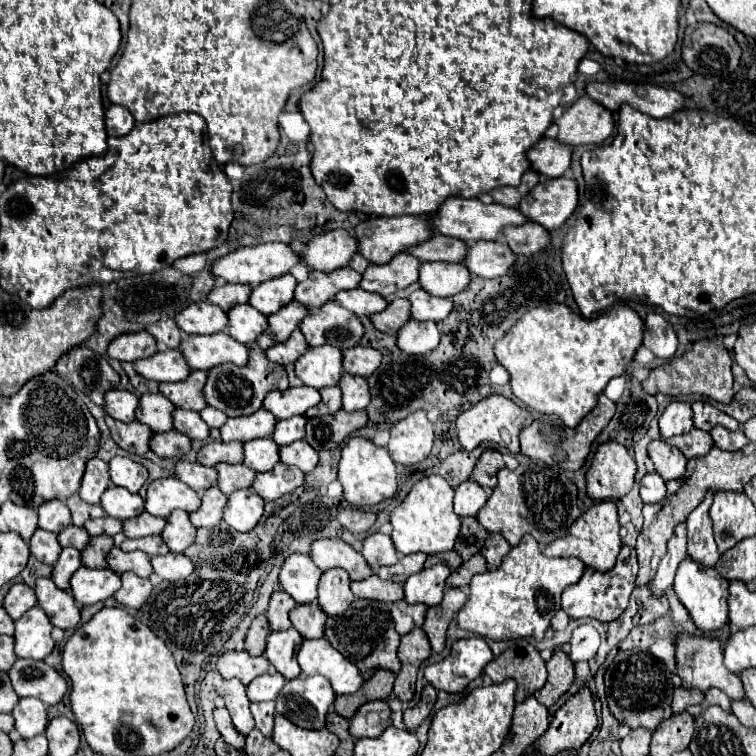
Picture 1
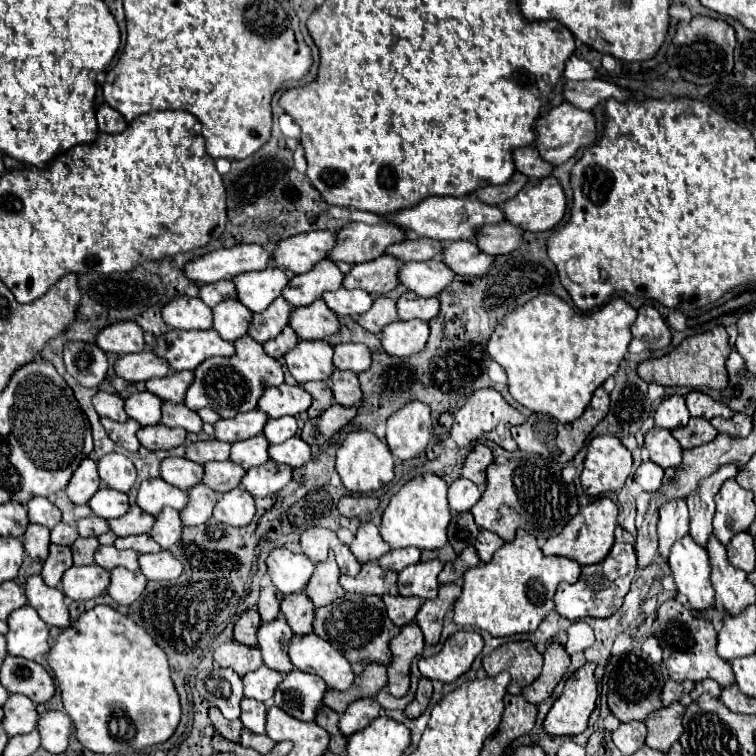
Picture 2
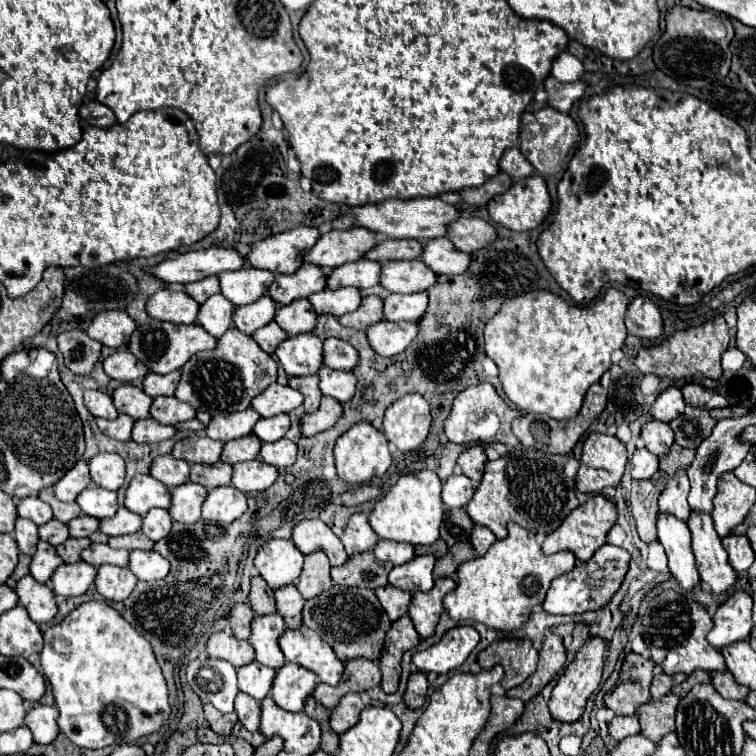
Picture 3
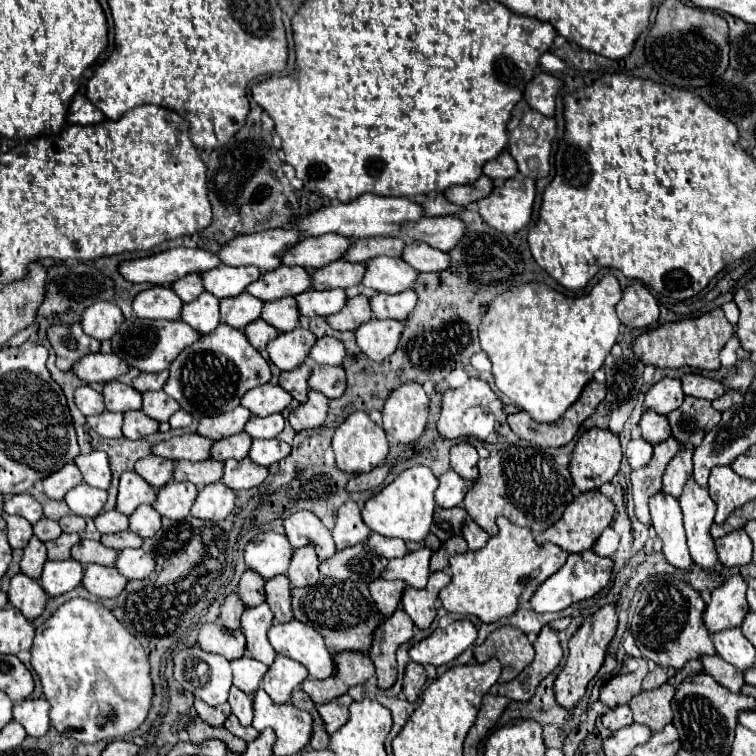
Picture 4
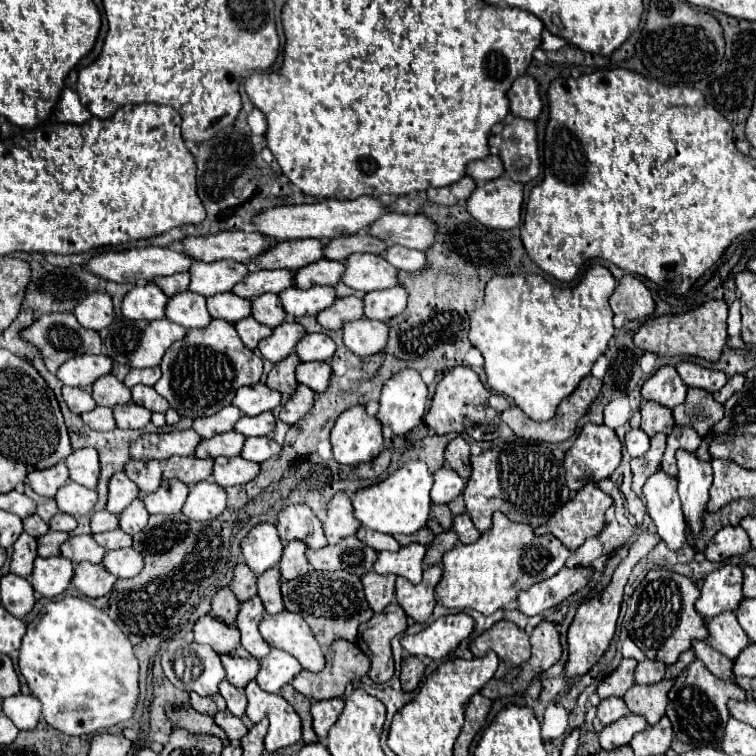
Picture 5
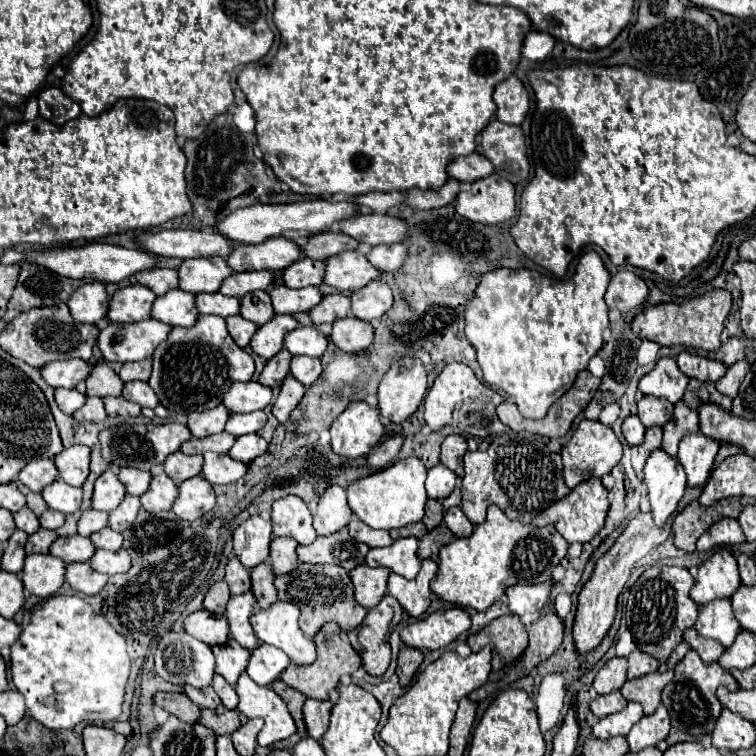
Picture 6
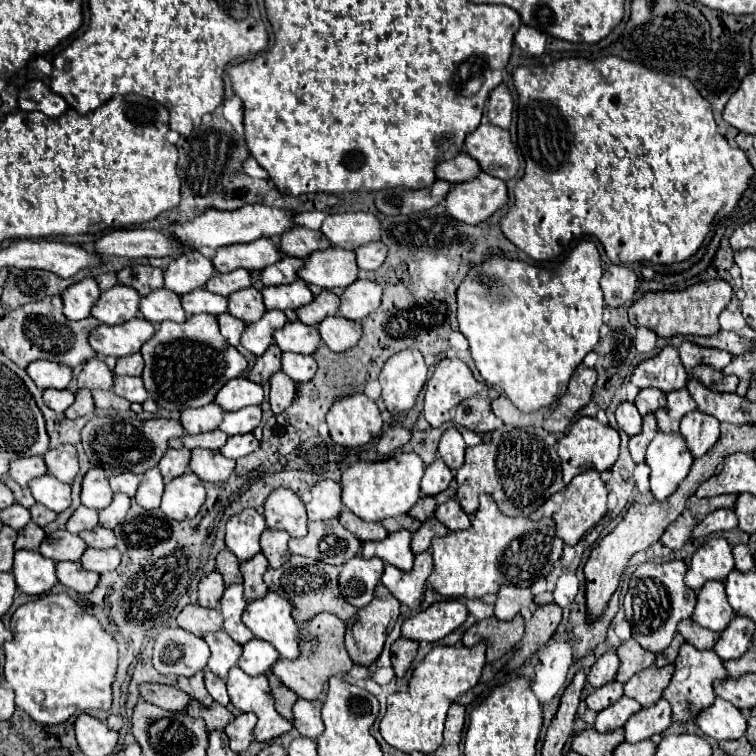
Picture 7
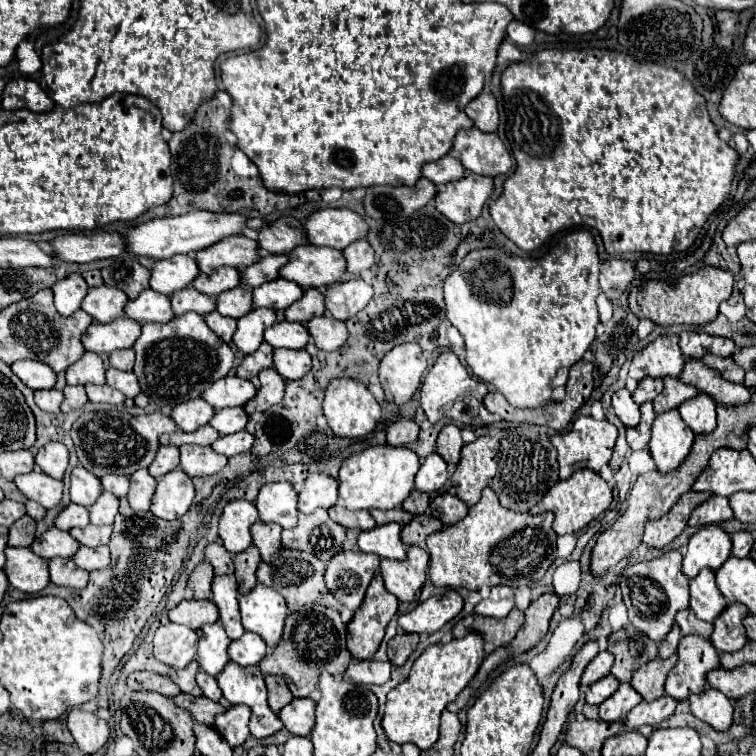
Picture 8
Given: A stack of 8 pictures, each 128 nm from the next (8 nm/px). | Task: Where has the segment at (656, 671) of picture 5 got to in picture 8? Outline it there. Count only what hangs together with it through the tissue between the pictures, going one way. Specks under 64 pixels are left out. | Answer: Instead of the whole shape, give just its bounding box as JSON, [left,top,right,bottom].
[608,626,658,682]

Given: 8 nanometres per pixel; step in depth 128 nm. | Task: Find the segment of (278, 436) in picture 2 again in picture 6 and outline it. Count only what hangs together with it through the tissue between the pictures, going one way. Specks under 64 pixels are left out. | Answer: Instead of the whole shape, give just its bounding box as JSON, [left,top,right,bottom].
[226,410,268,436]

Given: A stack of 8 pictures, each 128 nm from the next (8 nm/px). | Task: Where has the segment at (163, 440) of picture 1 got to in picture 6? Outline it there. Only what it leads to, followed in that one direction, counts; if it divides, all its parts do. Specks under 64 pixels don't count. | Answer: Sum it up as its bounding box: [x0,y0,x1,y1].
[104,396,142,418]

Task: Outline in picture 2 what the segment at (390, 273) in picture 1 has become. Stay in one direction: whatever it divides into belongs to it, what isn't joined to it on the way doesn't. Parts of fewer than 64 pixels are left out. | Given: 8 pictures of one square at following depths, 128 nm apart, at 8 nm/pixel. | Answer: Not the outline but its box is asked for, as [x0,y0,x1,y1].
[344,254,402,296]

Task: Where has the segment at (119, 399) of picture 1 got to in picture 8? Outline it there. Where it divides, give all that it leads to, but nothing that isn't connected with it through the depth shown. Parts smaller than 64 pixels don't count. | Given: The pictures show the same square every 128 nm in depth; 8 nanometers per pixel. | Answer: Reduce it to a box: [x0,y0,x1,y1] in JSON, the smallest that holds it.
[34,390,64,414]

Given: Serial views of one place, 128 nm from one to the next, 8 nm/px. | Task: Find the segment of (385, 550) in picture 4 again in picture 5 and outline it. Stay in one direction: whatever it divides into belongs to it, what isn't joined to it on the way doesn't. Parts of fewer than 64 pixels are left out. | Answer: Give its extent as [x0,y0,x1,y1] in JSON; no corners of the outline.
[356,528,400,552]

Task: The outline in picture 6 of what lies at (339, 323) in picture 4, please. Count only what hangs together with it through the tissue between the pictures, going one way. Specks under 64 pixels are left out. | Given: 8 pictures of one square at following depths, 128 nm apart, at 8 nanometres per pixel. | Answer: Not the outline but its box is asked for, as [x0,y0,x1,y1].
[310,294,352,326]

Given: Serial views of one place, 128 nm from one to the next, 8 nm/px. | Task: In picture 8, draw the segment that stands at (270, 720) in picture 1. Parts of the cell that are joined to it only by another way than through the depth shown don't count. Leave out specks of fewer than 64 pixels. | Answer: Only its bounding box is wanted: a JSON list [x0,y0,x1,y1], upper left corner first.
[196,670,222,702]

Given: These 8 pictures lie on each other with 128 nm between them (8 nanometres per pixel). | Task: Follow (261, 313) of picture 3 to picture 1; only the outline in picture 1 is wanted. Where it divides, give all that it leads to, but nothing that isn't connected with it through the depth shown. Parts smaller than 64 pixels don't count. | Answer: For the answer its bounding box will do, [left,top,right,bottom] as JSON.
[256,300,308,350]

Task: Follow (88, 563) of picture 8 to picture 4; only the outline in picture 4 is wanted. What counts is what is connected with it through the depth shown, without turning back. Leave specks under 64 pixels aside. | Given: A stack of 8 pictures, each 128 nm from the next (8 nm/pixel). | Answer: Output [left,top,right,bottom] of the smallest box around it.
[116,548,156,580]

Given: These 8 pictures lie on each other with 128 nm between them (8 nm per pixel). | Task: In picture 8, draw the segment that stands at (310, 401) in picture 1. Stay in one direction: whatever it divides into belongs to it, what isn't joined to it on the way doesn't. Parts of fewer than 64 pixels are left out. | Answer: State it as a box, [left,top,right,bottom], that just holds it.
[202,376,256,408]

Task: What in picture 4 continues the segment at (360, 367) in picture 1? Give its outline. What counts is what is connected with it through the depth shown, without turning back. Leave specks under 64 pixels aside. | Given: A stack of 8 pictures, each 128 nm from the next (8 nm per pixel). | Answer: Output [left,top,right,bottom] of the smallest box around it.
[310,336,346,366]

